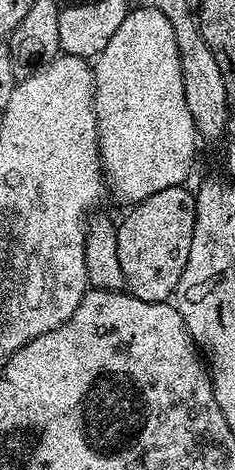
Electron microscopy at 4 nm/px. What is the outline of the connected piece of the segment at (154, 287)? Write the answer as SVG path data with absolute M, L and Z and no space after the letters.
M184 185L163 188L163 192L155 192L155 196L147 196L147 200L136 203L133 210L121 226L116 227L117 251L119 252L119 268L123 268L125 290L134 294L139 300L148 302L169 302L176 295L179 276L183 276L183 268L187 268L187 255L191 252L191 236L195 232L195 204L197 199L192 189Z

